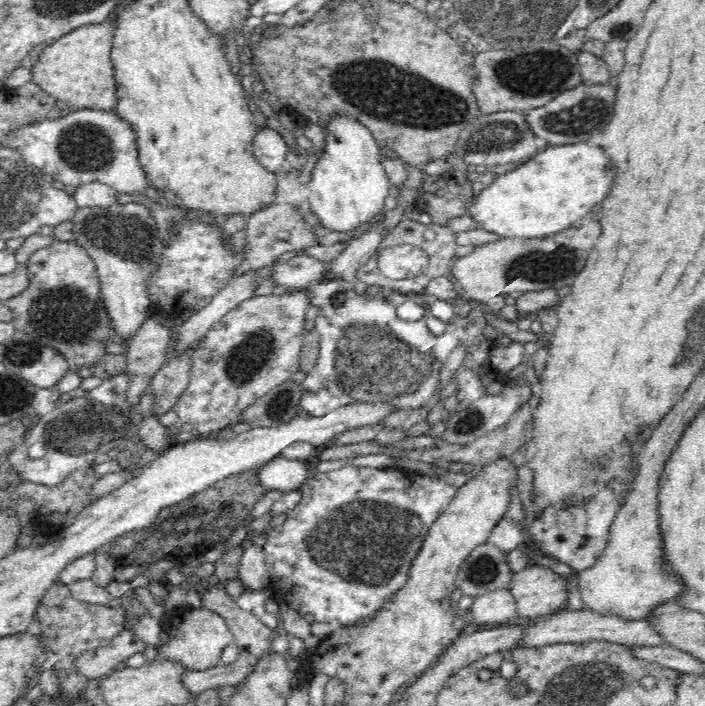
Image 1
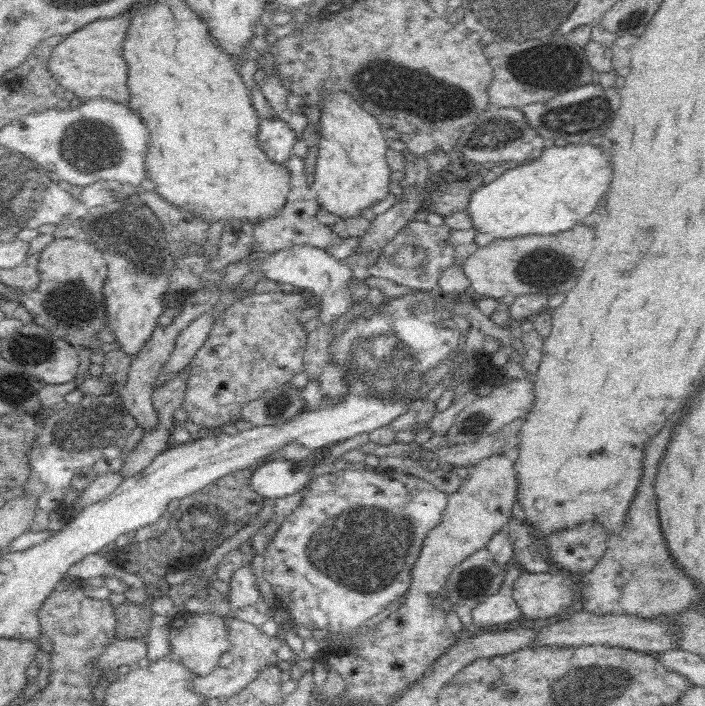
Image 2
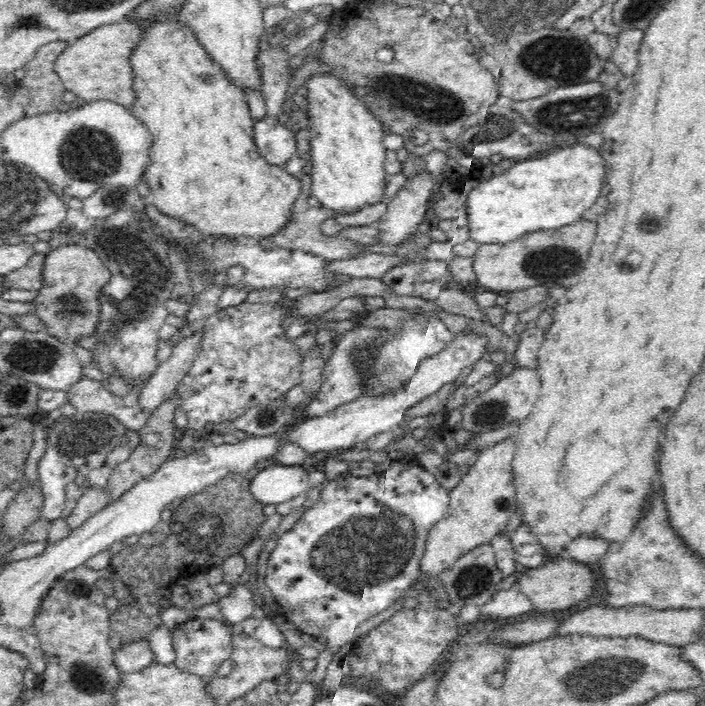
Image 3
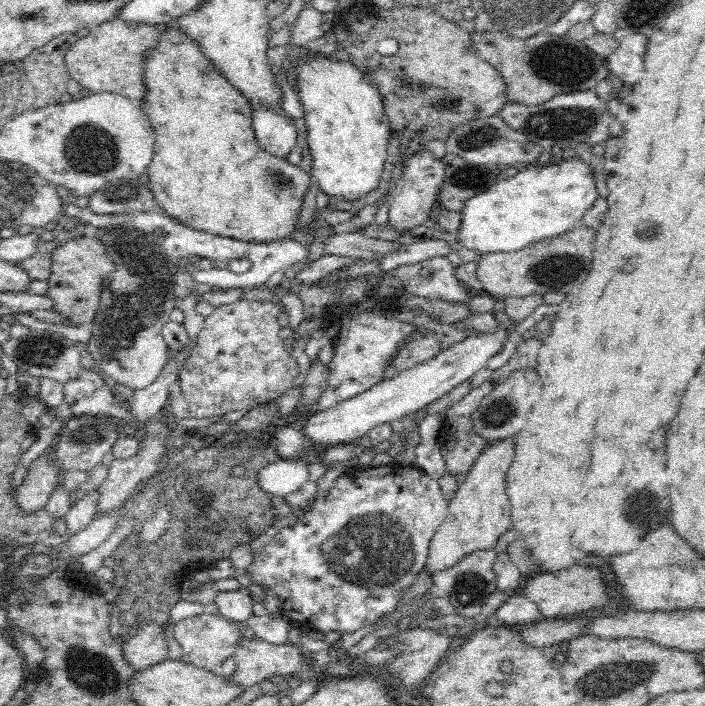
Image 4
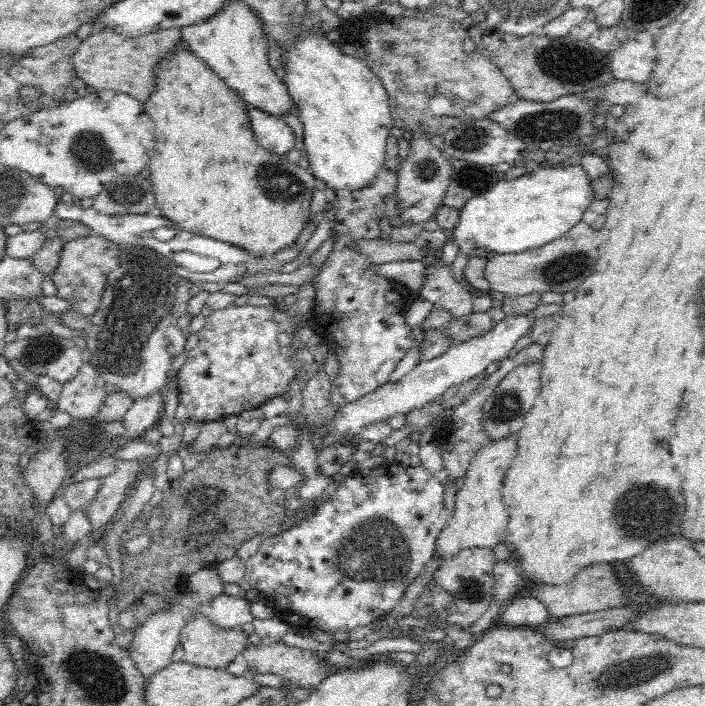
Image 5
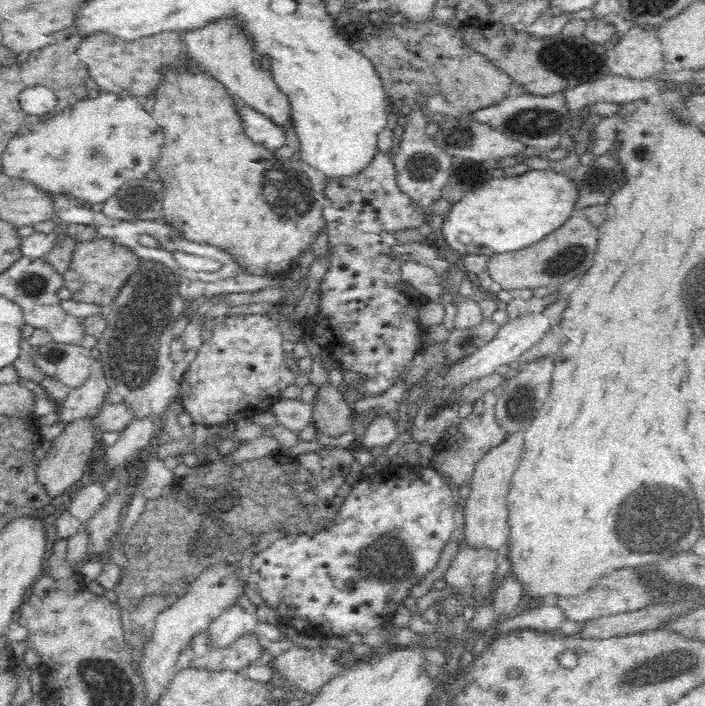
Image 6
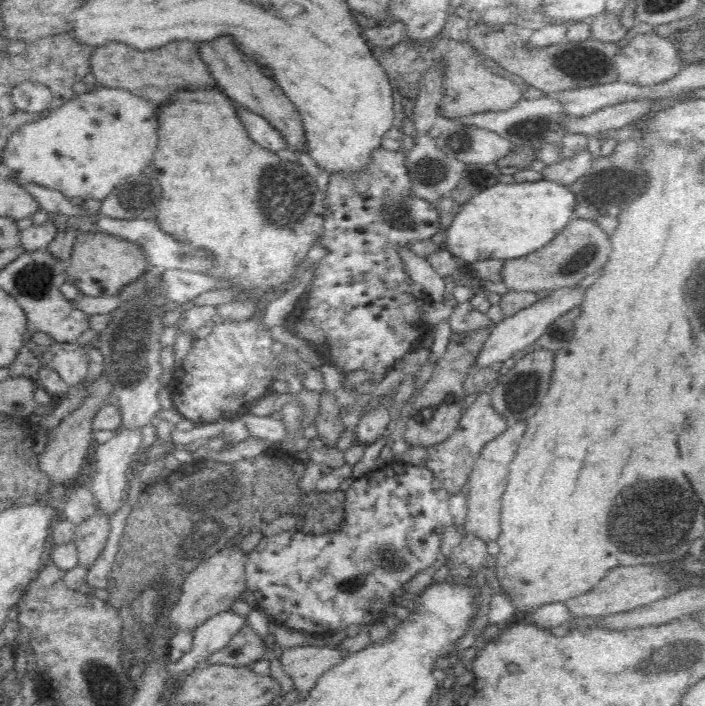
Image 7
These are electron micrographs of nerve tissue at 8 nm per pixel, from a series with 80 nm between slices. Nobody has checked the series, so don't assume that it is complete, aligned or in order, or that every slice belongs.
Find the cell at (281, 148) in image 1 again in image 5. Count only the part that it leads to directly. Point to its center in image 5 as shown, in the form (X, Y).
(272, 133)

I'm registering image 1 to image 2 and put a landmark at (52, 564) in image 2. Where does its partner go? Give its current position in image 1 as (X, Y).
(47, 569)

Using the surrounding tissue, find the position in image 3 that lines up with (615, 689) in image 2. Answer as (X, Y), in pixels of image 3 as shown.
(617, 683)

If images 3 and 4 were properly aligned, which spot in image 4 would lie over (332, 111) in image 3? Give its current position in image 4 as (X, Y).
(334, 105)

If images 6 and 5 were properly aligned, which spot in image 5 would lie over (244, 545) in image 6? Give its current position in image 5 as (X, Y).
(238, 541)

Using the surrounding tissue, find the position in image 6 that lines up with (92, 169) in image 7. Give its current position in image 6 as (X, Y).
(98, 173)

